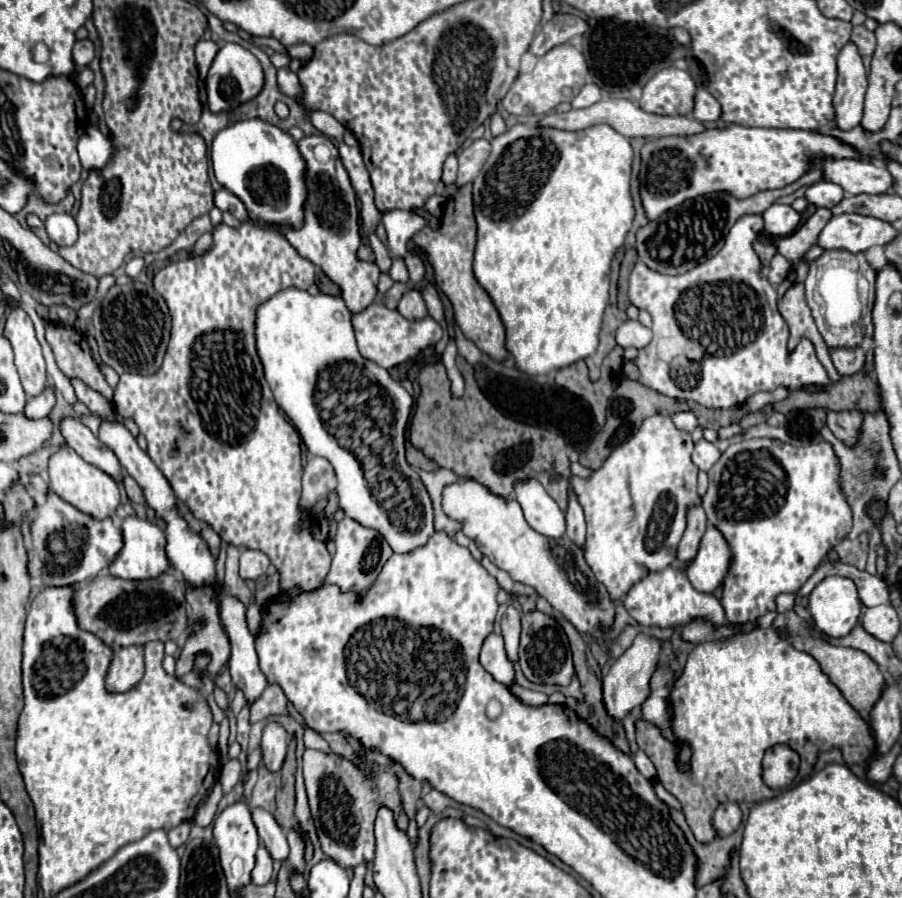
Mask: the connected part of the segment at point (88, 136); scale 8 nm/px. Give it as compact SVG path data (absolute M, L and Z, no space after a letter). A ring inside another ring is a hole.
M89 127L85 131L85 135L79 139L77 151L79 151L79 159L81 159L83 169L91 171L91 169L103 169L117 153L117 147L113 145L111 137L103 135L95 127Z

